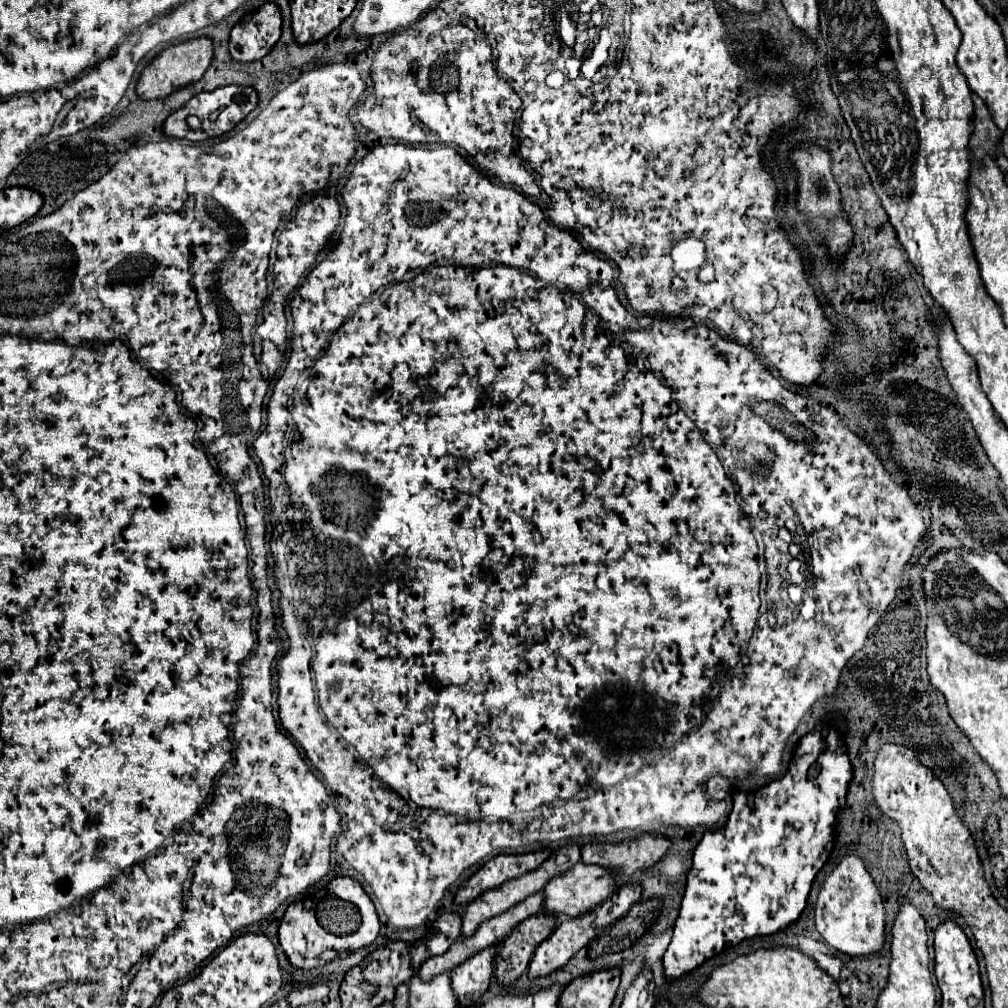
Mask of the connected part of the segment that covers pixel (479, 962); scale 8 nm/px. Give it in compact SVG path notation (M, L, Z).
M494 944L492 948L484 948L482 952L474 954L470 960L458 964L458 968L450 972L452 988L462 1006L470 1006L488 990L490 978L494 974L496 946L498 944Z

